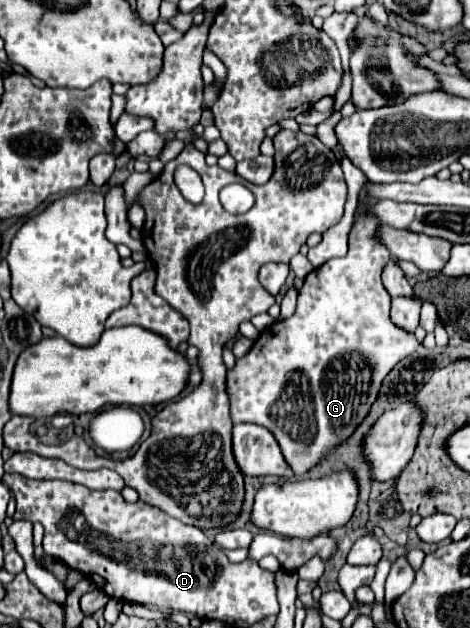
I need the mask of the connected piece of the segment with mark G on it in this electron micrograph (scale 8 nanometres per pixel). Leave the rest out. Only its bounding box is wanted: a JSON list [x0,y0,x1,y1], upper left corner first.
[226,209,418,475]

